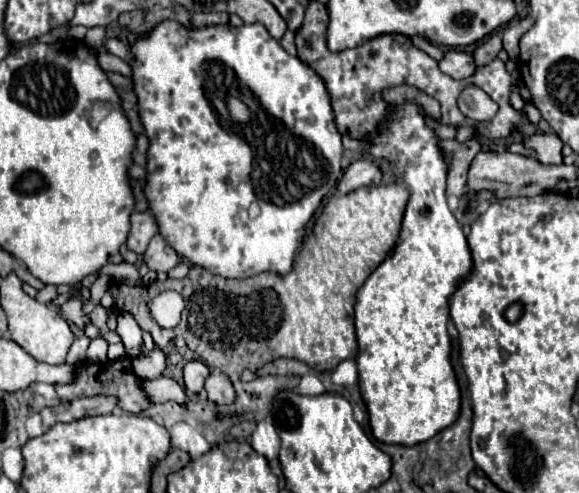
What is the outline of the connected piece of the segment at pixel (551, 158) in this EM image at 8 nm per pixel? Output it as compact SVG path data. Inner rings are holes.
M555 132L525 136L525 148L533 150L533 158L541 164L561 164L563 162L563 142Z

